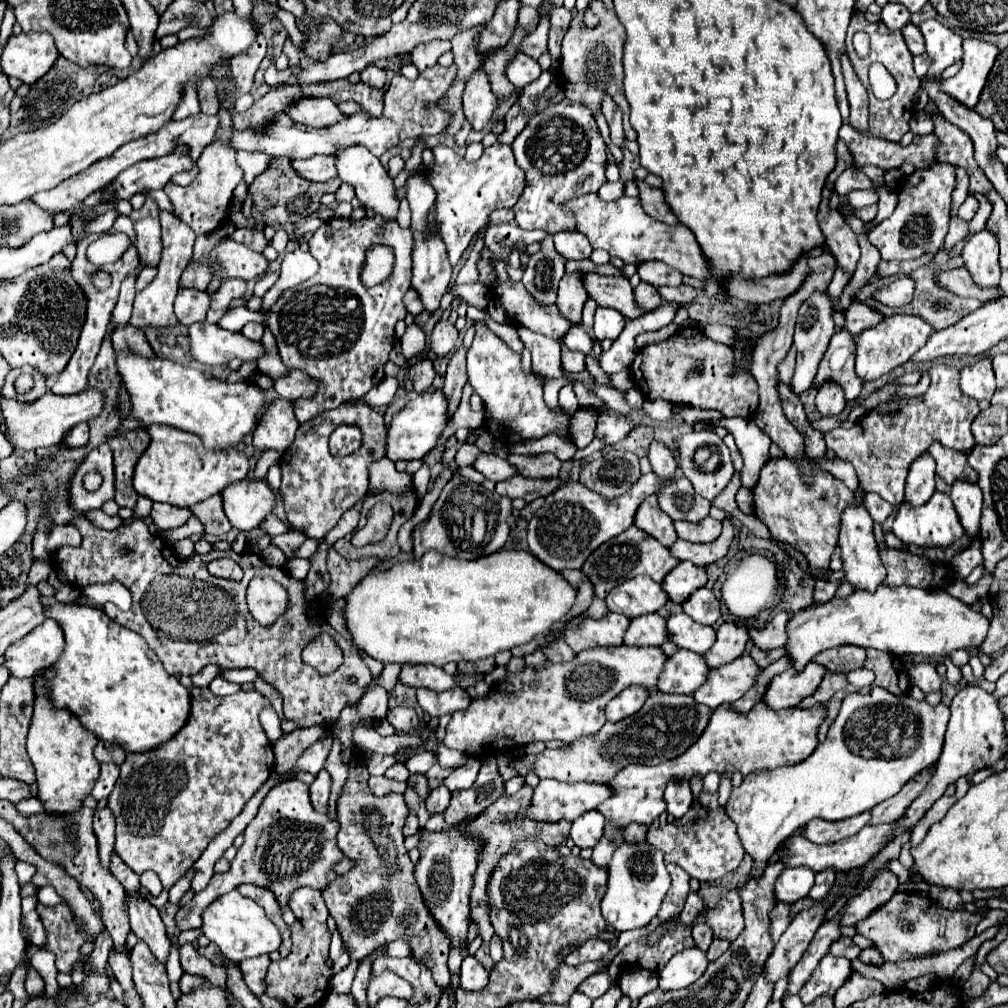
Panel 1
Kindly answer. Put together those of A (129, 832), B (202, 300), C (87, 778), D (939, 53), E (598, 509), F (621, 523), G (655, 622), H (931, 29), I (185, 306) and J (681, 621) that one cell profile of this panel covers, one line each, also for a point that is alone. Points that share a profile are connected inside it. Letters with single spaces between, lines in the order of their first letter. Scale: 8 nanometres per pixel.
A
B I
C
D H
E F
G
J

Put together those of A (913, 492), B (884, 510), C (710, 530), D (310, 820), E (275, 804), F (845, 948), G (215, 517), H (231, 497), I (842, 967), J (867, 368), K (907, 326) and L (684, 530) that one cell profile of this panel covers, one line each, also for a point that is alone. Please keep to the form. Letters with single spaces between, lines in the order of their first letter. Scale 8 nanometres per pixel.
A
B
C L
D E
F
G
H
I
J K

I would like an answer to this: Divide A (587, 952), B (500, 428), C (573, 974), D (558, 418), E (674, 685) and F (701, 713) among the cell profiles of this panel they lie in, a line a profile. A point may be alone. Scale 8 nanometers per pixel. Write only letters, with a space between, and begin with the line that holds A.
A
B D
C
E
F

